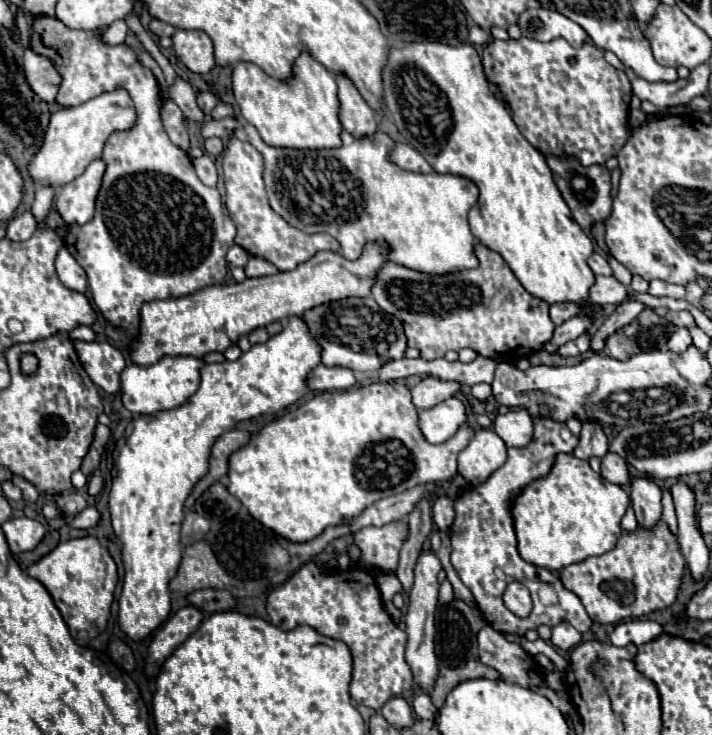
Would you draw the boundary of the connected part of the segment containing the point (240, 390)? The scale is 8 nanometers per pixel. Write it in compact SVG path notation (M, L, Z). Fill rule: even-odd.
M293 316L289 318L289 324L283 328L283 332L275 334L265 344L251 346L235 362L223 360L205 364L199 372L199 388L179 408L145 414L131 422L131 432L125 436L125 444L121 446L115 460L115 476L109 492L111 524L117 538L121 540L121 560L125 568L119 596L119 624L129 638L143 640L155 628L159 628L171 612L169 582L177 574L177 566L183 554L183 544L179 540L183 502L191 494L193 486L205 476L205 470L209 470L209 450L213 442L221 434L229 432L237 422L261 414L273 414L297 402L307 390L307 374L321 362L319 352L321 348L311 338L303 320L299 316Z

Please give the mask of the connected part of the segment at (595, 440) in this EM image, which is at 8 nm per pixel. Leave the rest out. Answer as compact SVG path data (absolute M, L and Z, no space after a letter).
M587 422L583 424L581 436L579 436L579 444L573 450L573 456L581 458L581 460L589 460L591 456L603 458L607 454L607 436L603 434L601 426L597 422Z

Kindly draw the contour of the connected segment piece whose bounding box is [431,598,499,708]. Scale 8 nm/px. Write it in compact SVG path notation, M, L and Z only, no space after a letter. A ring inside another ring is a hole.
M455 598L449 604L439 604L437 612L435 612L435 628L437 628L437 636L435 636L435 654L439 658L439 678L435 680L435 688L431 692L431 702L441 708L445 702L445 696L449 694L449 690L453 690L453 686L457 686L459 682L471 680L471 678L493 678L497 680L499 674L497 670L485 666L479 660L477 654L477 632L481 630L481 626L485 626L485 618L481 616L481 612L477 608L467 606L463 600Z

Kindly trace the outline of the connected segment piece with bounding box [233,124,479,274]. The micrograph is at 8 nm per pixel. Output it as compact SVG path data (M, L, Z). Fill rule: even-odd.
M243 124L233 132L235 138L251 142L265 158L265 188L271 208L283 216L291 226L315 234L331 234L341 244L341 254L347 260L357 260L367 242L383 242L389 246L387 260L393 260L399 266L423 272L423 274L451 274L457 270L477 268L475 256L475 238L469 230L467 214L479 198L477 186L461 176L451 174L415 174L401 170L389 160L393 140L385 132L377 132L373 138L353 138L349 132L343 132L343 146L333 150L291 150L291 148L273 148L261 142L255 126Z

